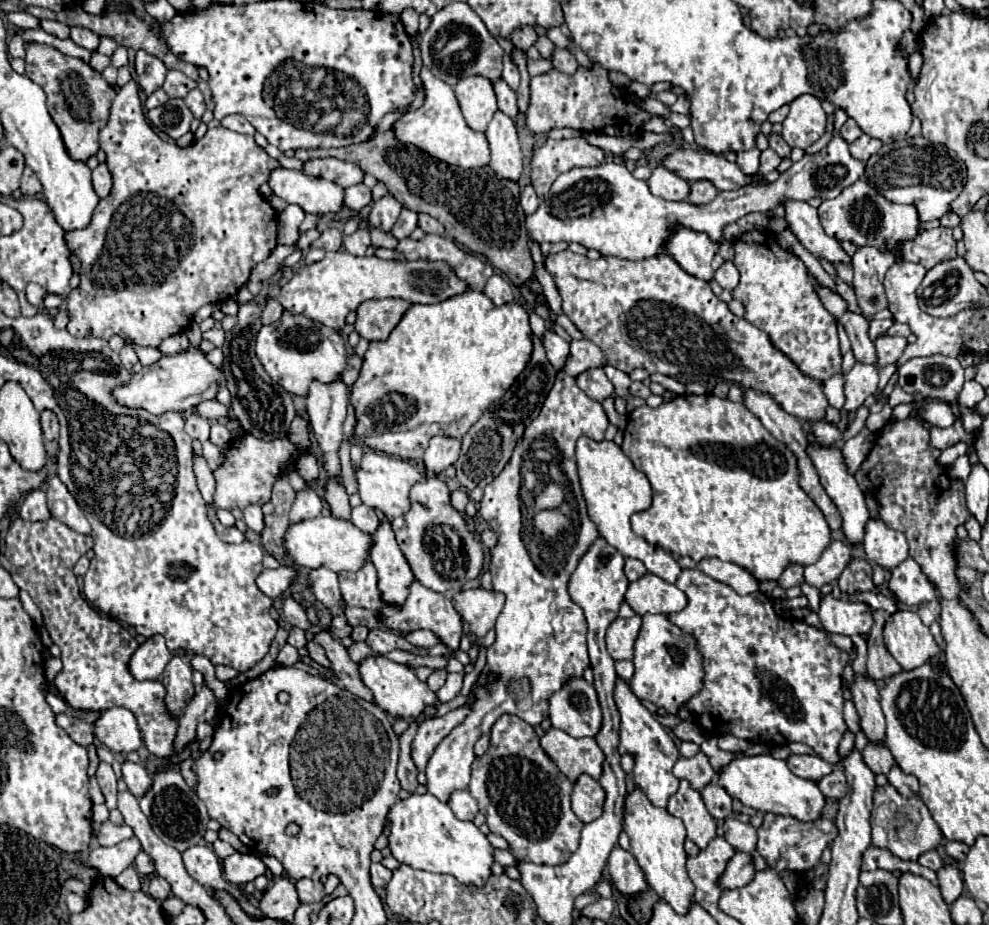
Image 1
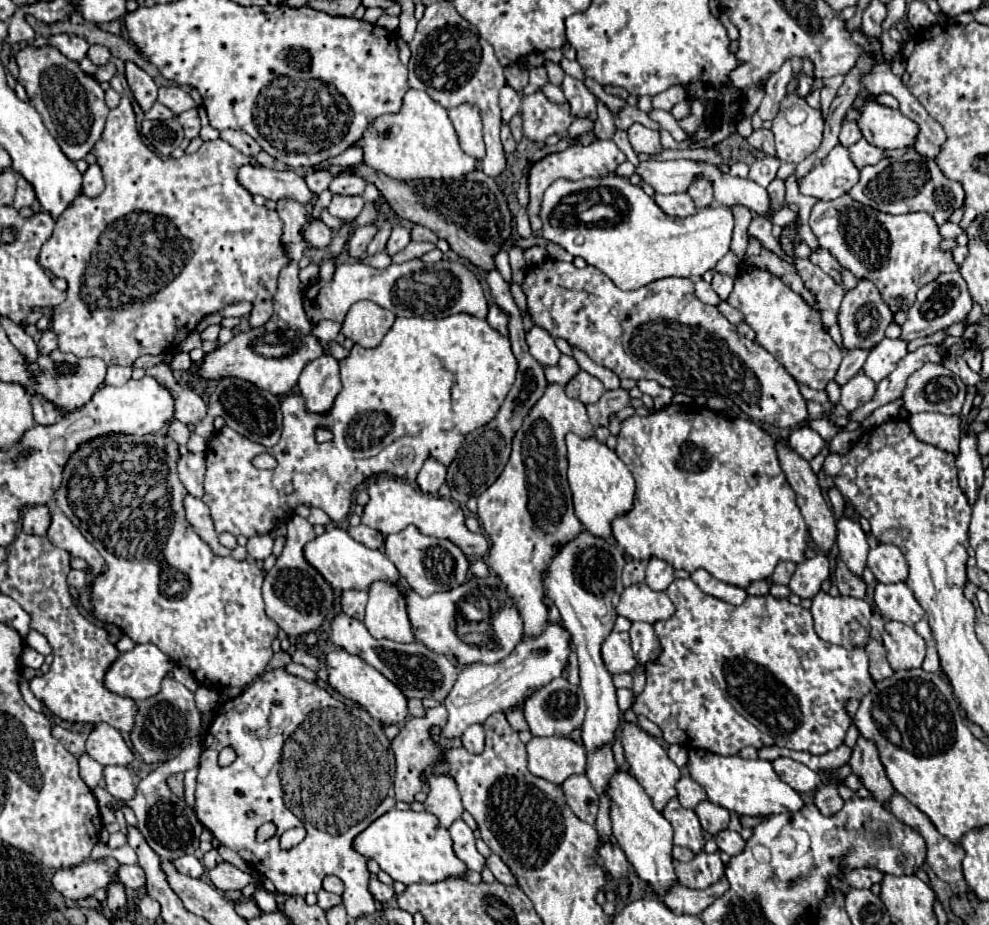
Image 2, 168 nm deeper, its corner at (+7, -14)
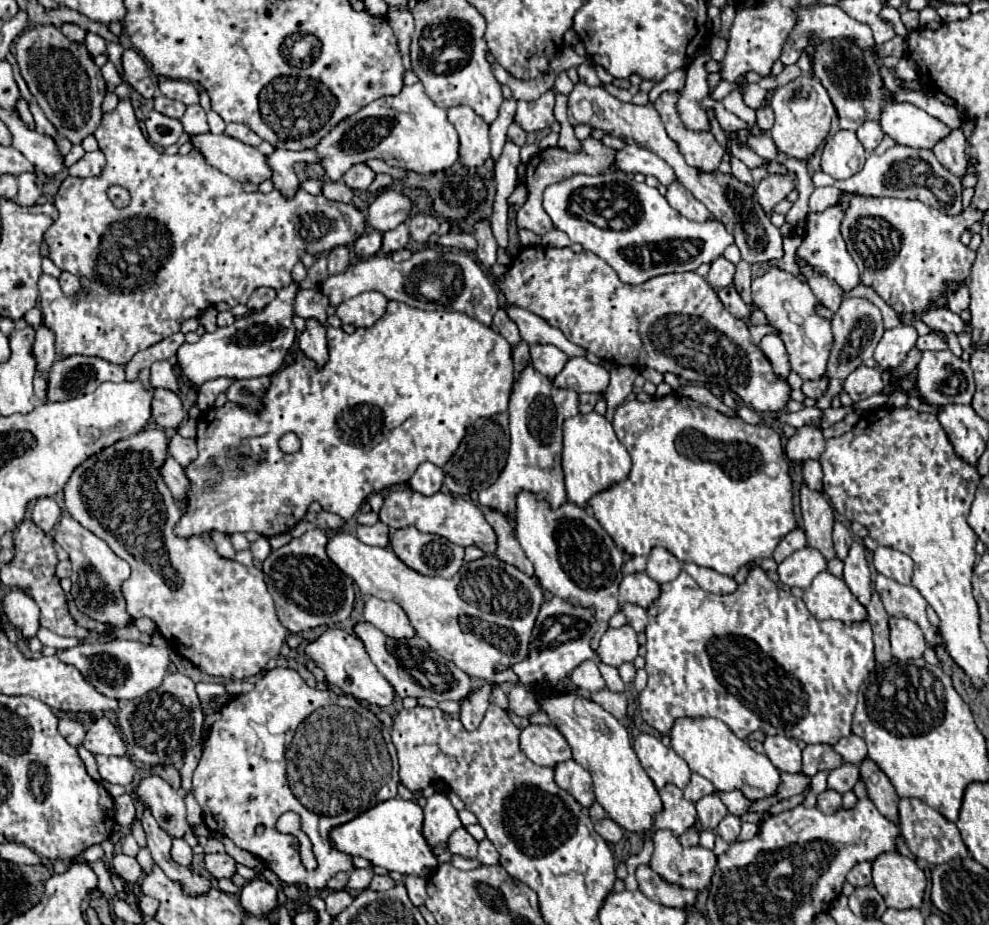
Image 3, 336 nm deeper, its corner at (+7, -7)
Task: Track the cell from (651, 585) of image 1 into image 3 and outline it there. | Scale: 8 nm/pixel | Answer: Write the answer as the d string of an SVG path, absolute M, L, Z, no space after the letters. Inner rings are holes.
M647 573L625 575L619 585L619 603L635 603L647 609L659 597L659 583L655 583Z

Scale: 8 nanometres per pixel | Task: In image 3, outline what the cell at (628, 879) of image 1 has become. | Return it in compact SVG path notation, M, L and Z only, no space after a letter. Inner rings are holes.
M609 817L593 821L595 823L595 831L607 841L607 843L617 843L623 837L623 829Z

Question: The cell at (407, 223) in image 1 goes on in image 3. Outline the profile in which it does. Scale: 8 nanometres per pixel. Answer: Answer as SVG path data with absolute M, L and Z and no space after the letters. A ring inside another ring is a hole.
M401 223L399 227L395 227L395 229L383 233L381 251L387 255L387 253L393 253L393 251L403 249L407 243L409 243L409 231L407 231L407 225Z

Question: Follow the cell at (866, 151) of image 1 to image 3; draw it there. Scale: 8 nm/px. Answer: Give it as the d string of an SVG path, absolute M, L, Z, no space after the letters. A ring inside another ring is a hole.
M867 121L867 123L863 123L863 125L857 129L857 137L859 137L859 141L863 143L865 151L869 151L869 153L881 143L883 135L885 135L885 133L881 131L879 121Z

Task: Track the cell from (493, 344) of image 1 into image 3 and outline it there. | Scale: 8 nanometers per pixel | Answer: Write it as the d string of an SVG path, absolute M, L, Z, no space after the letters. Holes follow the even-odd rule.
M389 301L385 315L373 327L359 327L351 335L343 329L327 327L327 349L329 359L319 371L313 359L297 351L291 365L271 375L271 385L259 401L259 413L251 413L247 407L231 401L223 407L203 411L197 421L199 457L185 467L185 475L191 483L187 501L181 503L181 519L175 525L177 537L203 537L211 531L223 535L247 531L257 531L265 537L281 535L291 531L305 517L313 501L321 501L323 509L351 519L371 493L387 489L387 479L403 479L407 471L413 471L413 467L419 467L423 461L449 461L449 453L457 451L466 429L475 419L507 411L513 383L511 345L497 331L465 313L421 311L399 301ZM289 431L301 439L301 451L291 455L279 449L279 439ZM209 439L227 439L229 443L247 441L243 441L243 447L223 447L223 443L215 443L209 451ZM239 455L255 455L261 457L261 461L255 461L255 469L243 469L241 475L245 477L235 479L235 471L243 467Z

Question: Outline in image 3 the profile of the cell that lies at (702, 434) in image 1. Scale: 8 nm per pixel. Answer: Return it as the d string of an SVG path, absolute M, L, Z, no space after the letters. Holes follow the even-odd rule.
M677 393L649 403L633 399L619 405L613 427L629 451L633 467L627 479L595 493L587 505L621 551L647 557L653 547L663 547L681 563L691 561L733 577L741 565L771 557L779 539L795 529L789 463L779 435L771 427L749 425Z

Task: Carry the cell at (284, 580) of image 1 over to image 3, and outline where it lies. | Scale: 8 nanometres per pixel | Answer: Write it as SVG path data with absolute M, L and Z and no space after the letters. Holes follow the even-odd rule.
M311 529L281 549L271 551L271 555L263 561L265 583L275 599L279 621L293 633L337 625L353 611L353 581L329 559L327 541L329 537L323 529Z

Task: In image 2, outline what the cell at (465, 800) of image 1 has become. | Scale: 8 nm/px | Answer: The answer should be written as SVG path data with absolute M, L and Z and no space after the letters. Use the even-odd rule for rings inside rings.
M459 818L459 820L455 820L451 824L449 832L451 832L451 838L453 838L453 850L455 850L455 854L467 864L469 870L481 872L485 868L485 858L475 848L473 830Z

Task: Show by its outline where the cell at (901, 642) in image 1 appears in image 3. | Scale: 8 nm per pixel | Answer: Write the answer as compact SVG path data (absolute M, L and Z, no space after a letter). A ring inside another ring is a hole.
M891 617L891 655L895 659L907 661L917 659L923 655L927 643L923 639L923 631L915 621L909 621L905 617Z

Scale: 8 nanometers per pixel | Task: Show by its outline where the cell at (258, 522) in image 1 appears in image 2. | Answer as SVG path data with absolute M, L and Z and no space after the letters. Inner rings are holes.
M259 534L259 536L251 536L247 540L247 552L251 558L255 560L265 560L271 556L271 546L273 546L273 540L271 536L267 534Z

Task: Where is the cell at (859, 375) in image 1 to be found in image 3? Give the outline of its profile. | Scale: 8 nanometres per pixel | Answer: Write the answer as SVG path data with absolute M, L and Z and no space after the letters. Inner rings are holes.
M859 367L855 369L843 383L843 391L851 395L853 401L861 401L867 399L879 391L885 389L885 383L881 379L883 371L881 369L873 369L873 367Z

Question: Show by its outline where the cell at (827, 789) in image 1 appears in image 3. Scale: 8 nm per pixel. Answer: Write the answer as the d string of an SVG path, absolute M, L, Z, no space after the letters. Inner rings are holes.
M831 789L819 793L817 795L817 809L827 813L827 815L839 811L841 809L841 795L837 791L831 791Z

